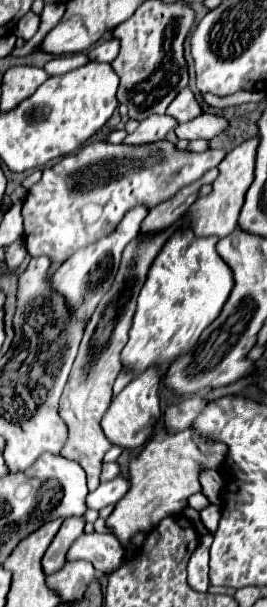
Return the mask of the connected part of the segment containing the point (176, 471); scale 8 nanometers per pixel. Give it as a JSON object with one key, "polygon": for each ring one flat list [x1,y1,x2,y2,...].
{"polygon":[[188,426,182,432,168,434,166,430,158,430,144,450,130,462,130,490,116,504,114,512,108,516,106,524,114,530,126,552,130,552,130,538,138,532,150,532,156,528,156,522,166,516,182,514,188,506,188,498,196,492,202,492,200,472,204,470,220,470,224,464,228,448,222,442,212,442,208,452,202,452,196,442,196,430]]}

